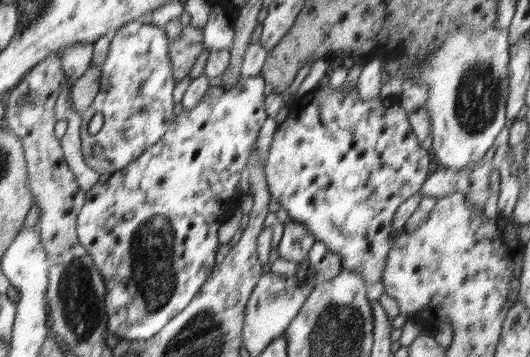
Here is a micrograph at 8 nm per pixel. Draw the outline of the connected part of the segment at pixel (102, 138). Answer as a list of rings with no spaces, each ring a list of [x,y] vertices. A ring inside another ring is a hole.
[[[140,18],[112,33],[108,55],[101,65],[98,92],[81,115],[81,152],[92,170],[108,174],[122,170],[158,143],[176,117],[172,112],[172,90],[176,81],[172,75],[168,46],[170,38],[164,28],[144,24]],[[96,114],[102,114],[103,126],[98,134],[90,136],[88,124]],[[96,145],[102,147],[100,156],[94,154]]]

